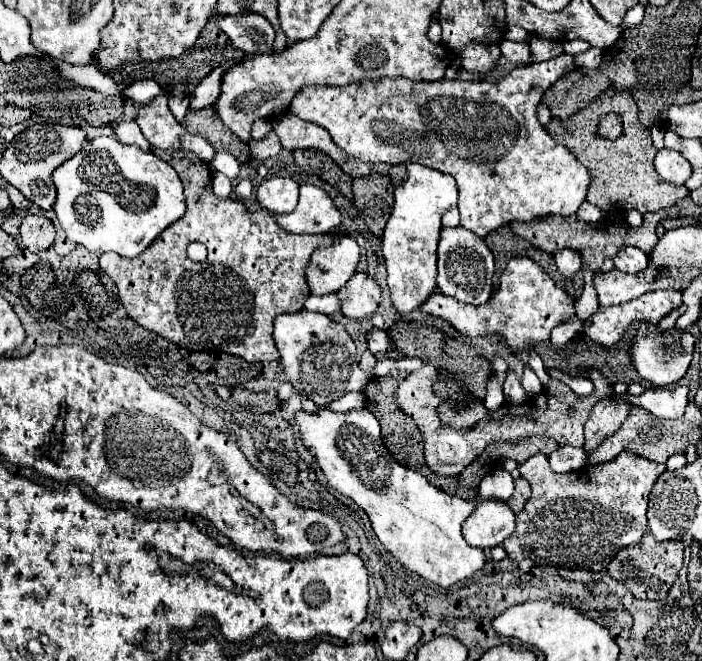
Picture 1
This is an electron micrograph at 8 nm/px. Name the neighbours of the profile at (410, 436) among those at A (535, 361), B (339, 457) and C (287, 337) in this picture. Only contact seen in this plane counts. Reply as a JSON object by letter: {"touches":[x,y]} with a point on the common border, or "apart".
{"A":"apart","B":{"touches":[386,446]},"C":{"touches":[366,384]}}

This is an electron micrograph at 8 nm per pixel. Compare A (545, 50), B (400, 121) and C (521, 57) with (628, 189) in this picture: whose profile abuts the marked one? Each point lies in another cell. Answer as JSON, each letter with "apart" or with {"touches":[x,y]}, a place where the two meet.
{"A":"apart","B":{"touches":[573,158]},"C":"apart"}

